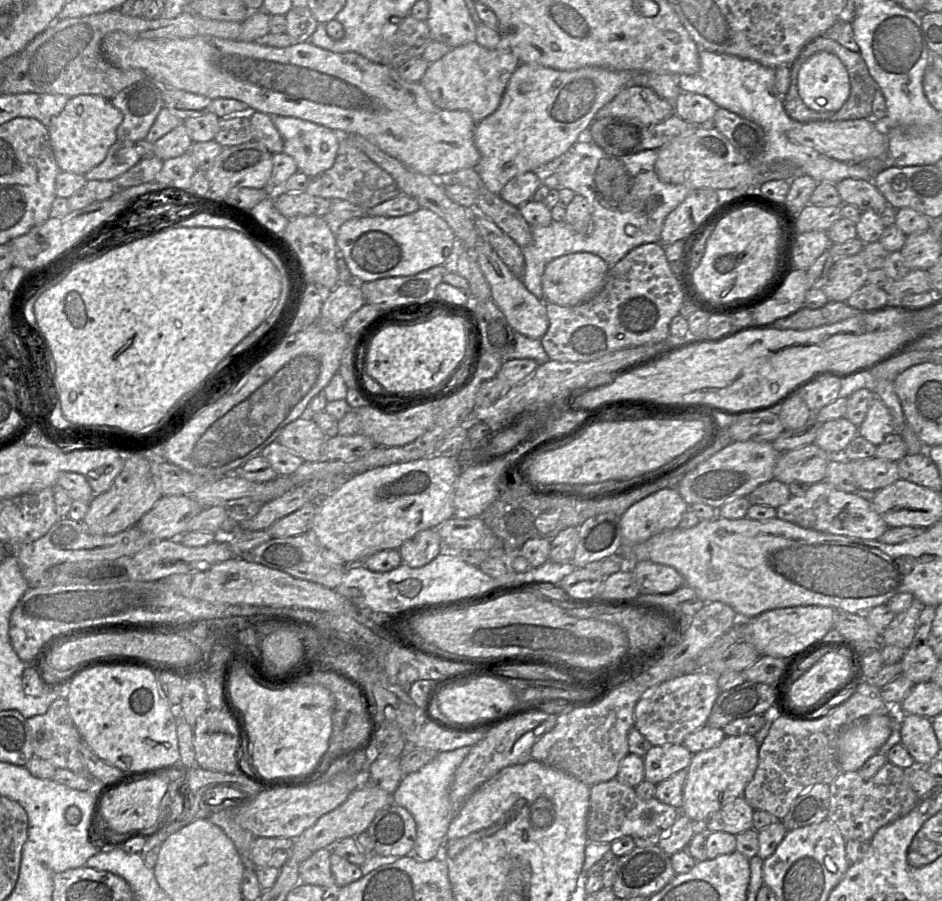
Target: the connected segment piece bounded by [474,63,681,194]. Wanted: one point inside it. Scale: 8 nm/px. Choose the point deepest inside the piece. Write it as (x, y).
(543, 112)

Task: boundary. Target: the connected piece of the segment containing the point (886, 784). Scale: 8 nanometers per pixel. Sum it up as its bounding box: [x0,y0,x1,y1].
[827,761,920,841]

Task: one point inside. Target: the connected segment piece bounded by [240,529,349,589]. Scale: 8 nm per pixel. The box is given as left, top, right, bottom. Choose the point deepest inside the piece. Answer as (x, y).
(302, 556)

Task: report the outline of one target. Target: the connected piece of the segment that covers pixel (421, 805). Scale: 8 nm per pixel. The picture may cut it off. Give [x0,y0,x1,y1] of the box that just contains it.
[393,746,472,862]

